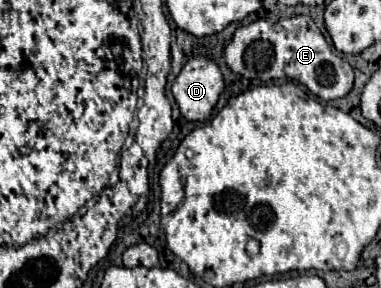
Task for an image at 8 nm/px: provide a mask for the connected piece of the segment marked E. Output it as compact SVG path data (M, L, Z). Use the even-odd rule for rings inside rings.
M291 16L291 18L279 18L279 20L269 20L269 18L259 18L247 26L239 26L231 38L231 42L225 48L225 62L227 66L235 72L241 74L249 80L257 78L257 80L277 80L277 78L293 78L297 82L301 82L303 86L307 86L315 96L319 96L321 100L337 100L349 94L349 90L353 88L353 68L349 62L343 62L341 56L337 56L331 46L327 44L327 40L323 38L323 34L319 32L319 28L315 26L315 22L309 16Z

